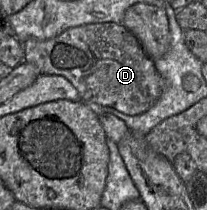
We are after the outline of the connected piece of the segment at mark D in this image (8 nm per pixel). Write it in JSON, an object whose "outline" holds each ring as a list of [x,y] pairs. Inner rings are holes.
{"outline":[[[85,24],[69,28],[51,39],[29,38],[23,42],[23,46],[24,62],[34,65],[41,74],[67,78],[77,89],[81,101],[85,103],[109,106],[127,115],[138,115],[149,110],[164,91],[164,80],[154,61],[145,53],[138,39],[122,24]]]}

